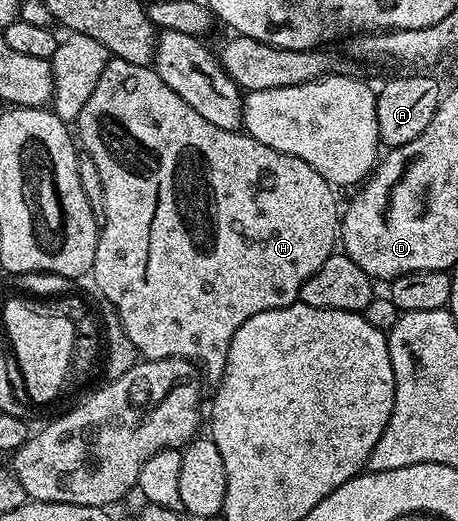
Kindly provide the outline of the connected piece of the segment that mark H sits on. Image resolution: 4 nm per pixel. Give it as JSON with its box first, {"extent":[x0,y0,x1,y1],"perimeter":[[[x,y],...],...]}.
{"extent":[76,57,340,379],"perimeter":[[[111,57],[92,96],[78,116],[76,138],[84,153],[96,164],[104,188],[104,218],[98,231],[92,279],[98,285],[99,292],[106,297],[105,301],[116,308],[120,324],[124,324],[124,332],[128,332],[128,340],[136,344],[143,359],[188,358],[200,367],[207,379],[221,379],[230,341],[240,324],[252,320],[252,316],[265,310],[284,308],[299,301],[300,288],[317,272],[320,264],[324,264],[324,260],[335,253],[339,245],[340,202],[338,206],[335,187],[324,180],[316,168],[304,164],[304,160],[296,156],[288,156],[284,152],[276,152],[276,148],[268,148],[268,144],[260,144],[260,140],[245,132],[225,130],[216,128],[216,124],[208,124],[208,120],[204,120],[196,108],[184,104],[184,100],[180,100],[180,96],[176,96],[176,92],[172,92],[172,88],[168,88],[168,84],[164,84],[164,80],[160,80],[160,76],[150,66]]]}

